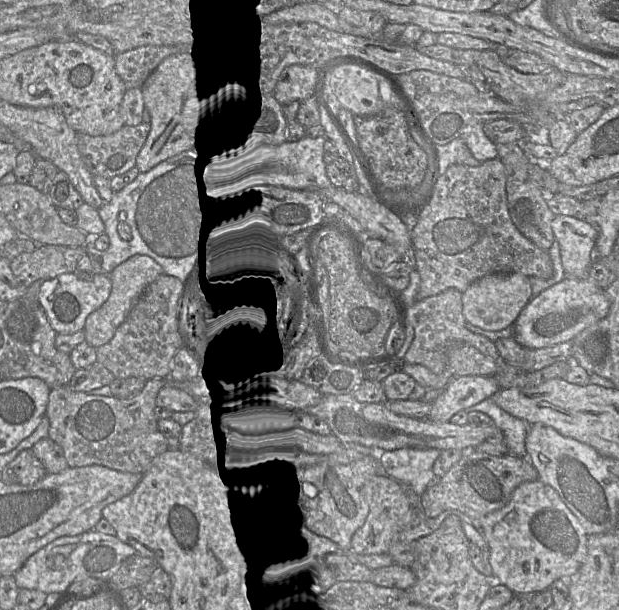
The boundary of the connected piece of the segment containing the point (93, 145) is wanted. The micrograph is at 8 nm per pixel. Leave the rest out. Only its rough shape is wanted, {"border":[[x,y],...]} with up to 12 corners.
{"border":[[150,123],[105,136],[77,133],[93,176],[111,179],[136,166]]}

